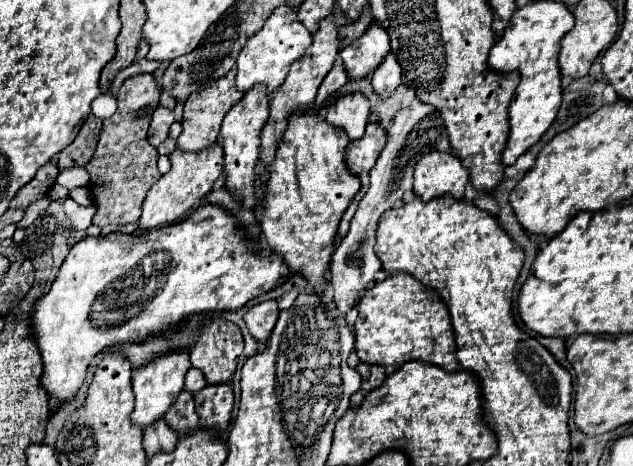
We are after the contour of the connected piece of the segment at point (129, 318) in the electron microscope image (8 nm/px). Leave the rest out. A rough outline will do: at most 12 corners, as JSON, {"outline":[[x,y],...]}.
{"outline":[[223,208],[83,238],[31,310],[61,406],[105,348],[289,268]]}

